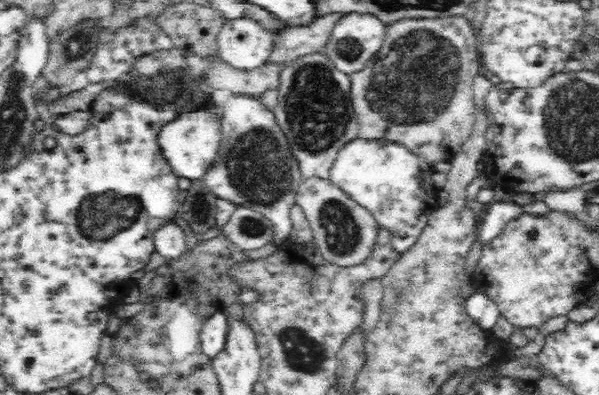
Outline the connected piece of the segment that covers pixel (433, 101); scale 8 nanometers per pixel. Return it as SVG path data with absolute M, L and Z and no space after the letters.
M402 16L391 21L386 25L380 52L376 52L372 62L368 63L372 64L372 68L366 64L363 69L350 74L350 98L360 120L360 138L398 142L422 156L430 166L449 161L469 138L473 125L481 117L474 104L473 89L474 78L478 75L477 49L478 45L472 36L472 25L468 19L460 16Z

